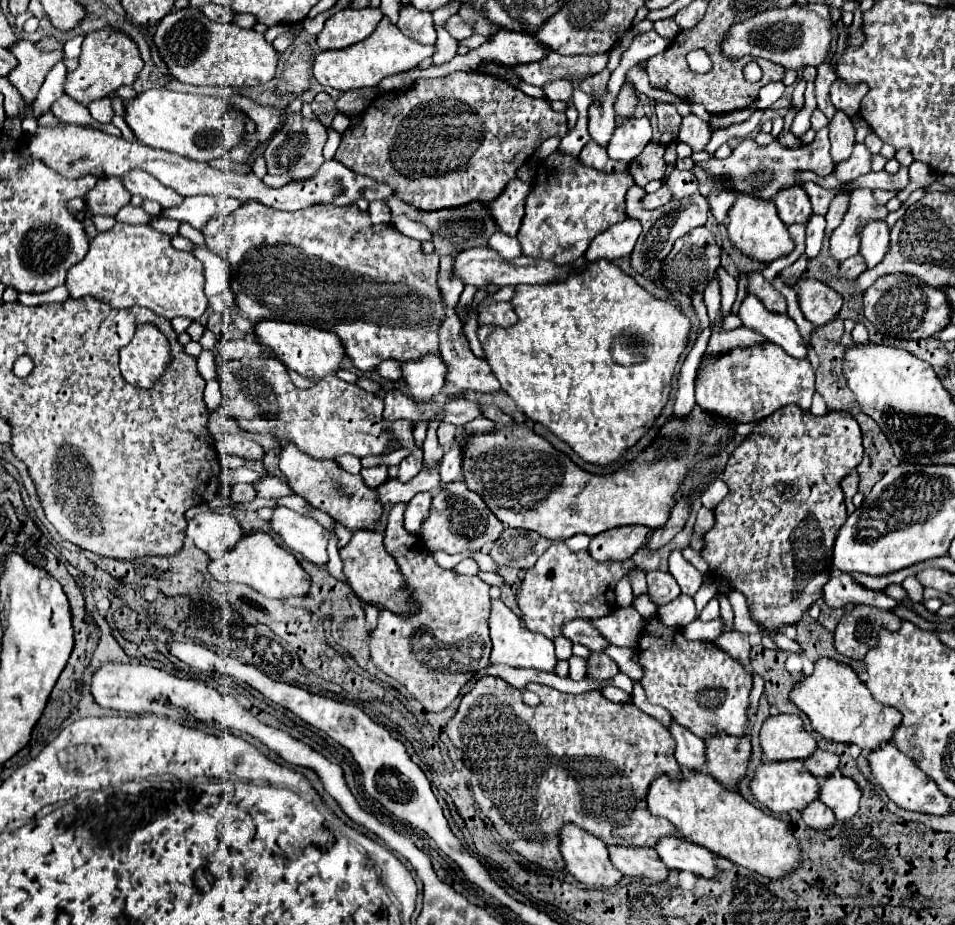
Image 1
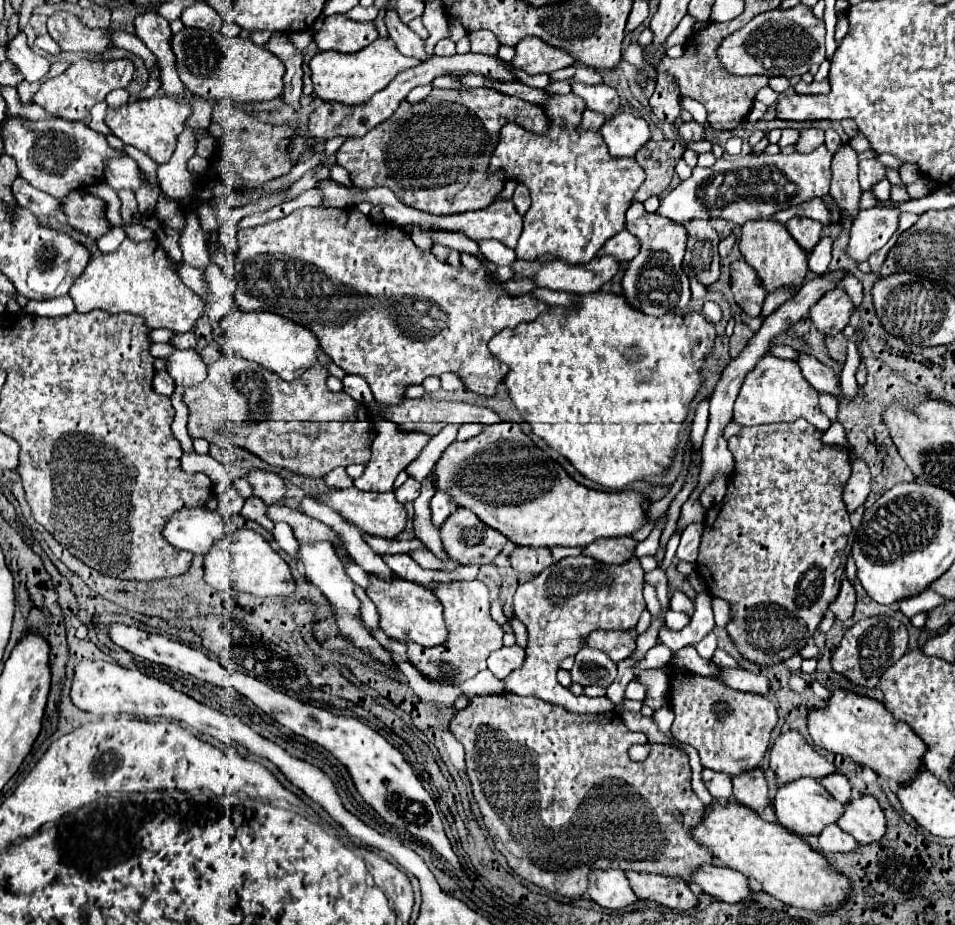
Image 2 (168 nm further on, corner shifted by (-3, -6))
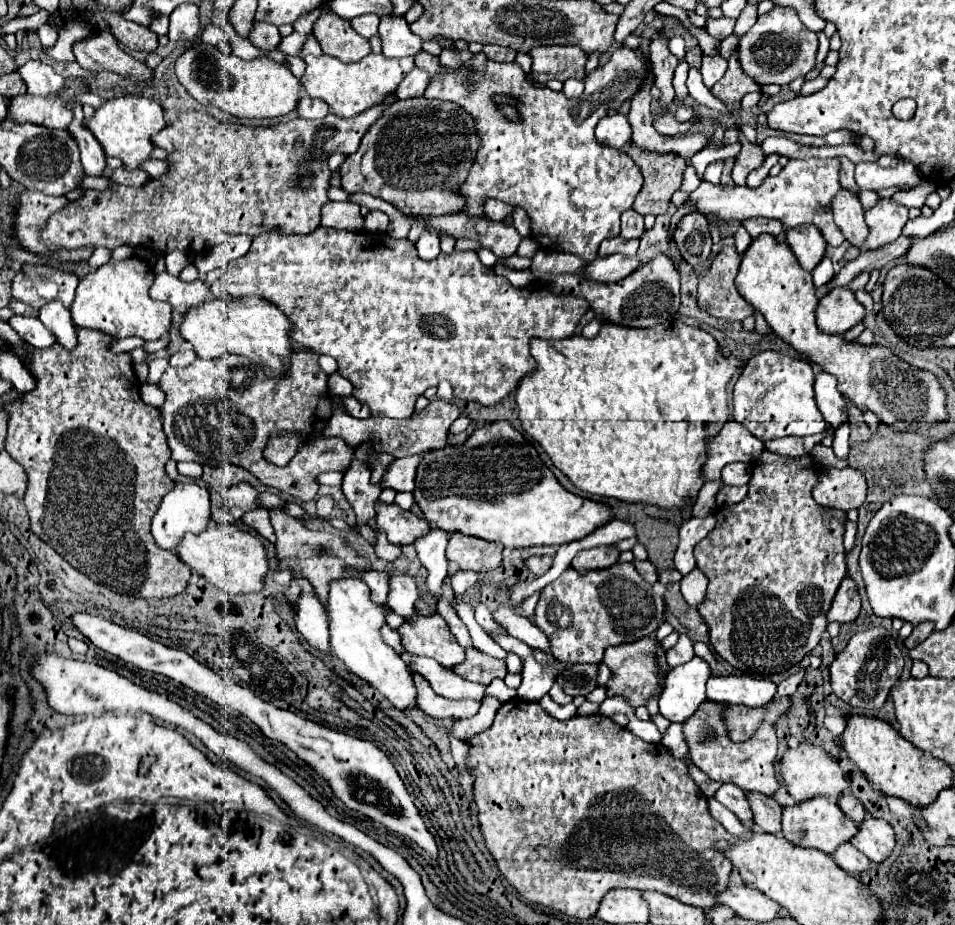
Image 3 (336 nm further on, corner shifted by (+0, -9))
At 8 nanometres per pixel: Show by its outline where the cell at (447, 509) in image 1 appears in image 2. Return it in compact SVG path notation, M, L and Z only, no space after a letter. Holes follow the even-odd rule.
M454 509L440 527L444 551L460 565L486 565L504 549L508 539L484 525L470 509Z

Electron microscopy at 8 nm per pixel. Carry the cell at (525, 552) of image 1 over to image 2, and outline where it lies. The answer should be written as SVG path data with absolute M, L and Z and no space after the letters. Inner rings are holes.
M516 547L514 553L510 555L510 563L512 563L512 567L516 567L520 571L528 571L528 573L538 575L546 567L550 567L554 561L552 561L550 549L546 549L546 547L540 547L540 549Z

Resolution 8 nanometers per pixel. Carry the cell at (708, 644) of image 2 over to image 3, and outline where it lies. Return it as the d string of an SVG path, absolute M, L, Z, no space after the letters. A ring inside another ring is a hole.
M699 656L677 668L671 668L659 698L659 712L669 722L687 720L687 716L695 712L695 706L699 706L707 698L705 682L709 680L709 676L711 666Z

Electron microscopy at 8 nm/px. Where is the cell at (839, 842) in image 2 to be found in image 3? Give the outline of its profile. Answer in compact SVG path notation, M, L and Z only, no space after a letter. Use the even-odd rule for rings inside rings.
M849 842L841 844L841 846L833 852L833 860L835 860L835 864L837 864L839 868L843 868L845 872L849 872L849 874L853 874L853 876L857 876L859 872L863 872L863 870L869 868L869 858L863 856L863 852L855 850Z

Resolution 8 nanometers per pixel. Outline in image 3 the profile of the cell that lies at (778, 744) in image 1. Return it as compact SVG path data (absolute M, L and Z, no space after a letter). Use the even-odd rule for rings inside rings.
M801 742L797 748L787 748L783 758L779 760L779 772L787 786L787 792L795 802L803 802L811 796L837 798L847 788L847 782L843 778L839 764L831 756L827 756L827 752L821 746L807 744L807 742Z

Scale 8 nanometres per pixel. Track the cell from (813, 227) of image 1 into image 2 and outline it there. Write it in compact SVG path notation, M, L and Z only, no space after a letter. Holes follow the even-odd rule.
M822 237L820 243L814 247L814 251L810 253L810 271L814 275L824 275L828 271L830 259L832 259L832 239L830 237Z

